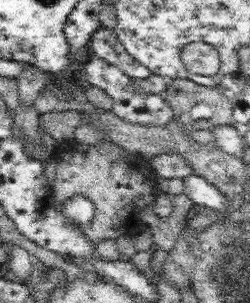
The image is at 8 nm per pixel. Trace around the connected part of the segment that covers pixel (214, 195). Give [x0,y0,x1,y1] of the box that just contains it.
[184,174,229,211]

